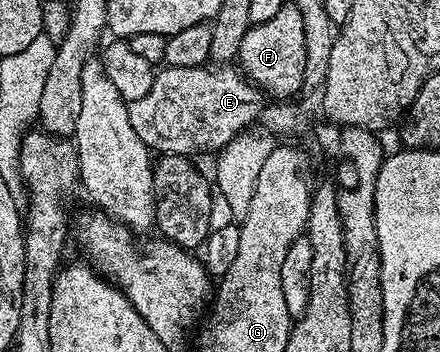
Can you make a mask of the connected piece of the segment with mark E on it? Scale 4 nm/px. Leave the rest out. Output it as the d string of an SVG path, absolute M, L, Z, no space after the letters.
M162 67L155 72L148 95L129 102L136 135L158 155L193 158L194 153L223 147L259 120L264 97L257 85L234 67Z

